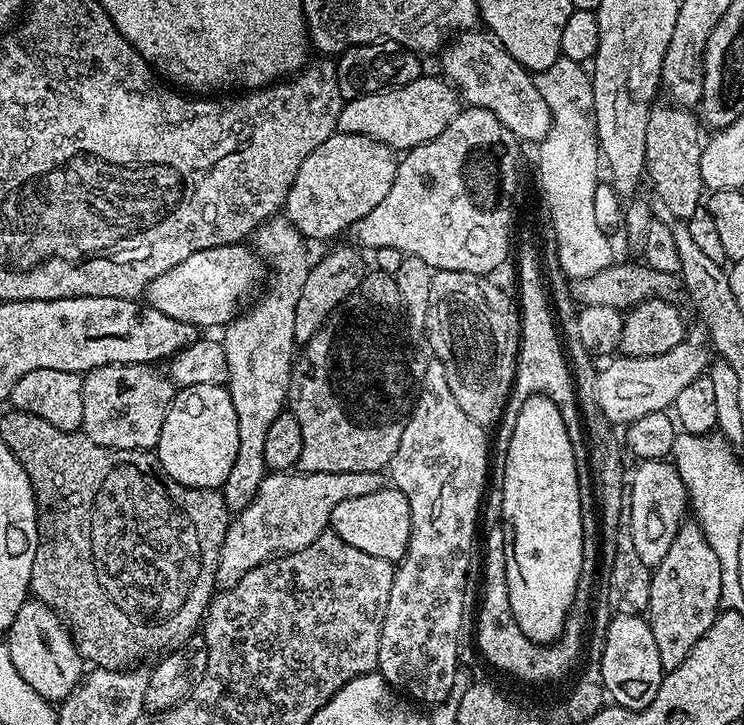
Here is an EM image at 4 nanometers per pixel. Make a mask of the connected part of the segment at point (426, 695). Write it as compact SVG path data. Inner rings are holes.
M435 358L429 360L428 369L424 372L422 392L420 394L419 391L418 397L415 399L406 430L402 432L402 440L399 442L398 450L394 452L390 463L391 483L399 492L406 494L406 498L410 502L412 533L410 534L410 542L406 546L406 554L394 568L394 582L390 586L390 602L386 602L386 618L382 622L382 642L378 646L376 666L384 681L391 688L396 689L397 692L413 701L421 700L421 702L416 701L421 705L435 706L441 704L450 694L450 690L454 686L454 674L461 667L459 660L460 627L464 624L464 591L468 588L468 571L472 568L472 547L478 544L478 536L476 540L476 519L477 522L481 519L482 501L485 499L486 485L489 483L490 436L481 424L466 418L462 406L458 406L458 402L454 402L454 394L450 394L450 386L446 382L446 370L442 366L442 362Z

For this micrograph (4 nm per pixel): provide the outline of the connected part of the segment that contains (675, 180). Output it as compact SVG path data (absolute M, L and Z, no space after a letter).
M668 102L657 103L650 110L650 118L646 122L646 162L644 171L647 179L652 179L654 191L662 196L663 201L674 210L674 214L688 221L694 210L701 207L702 197L706 189L702 178L702 135L700 136L701 121L695 111L678 108Z

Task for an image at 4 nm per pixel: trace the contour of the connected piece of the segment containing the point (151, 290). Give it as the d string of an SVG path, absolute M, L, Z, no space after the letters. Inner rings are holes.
M247 243L227 244L210 250L198 250L198 254L190 254L186 262L178 262L178 266L166 270L166 274L158 274L158 278L154 278L154 282L150 282L144 291L143 299L154 310L162 310L162 314L178 318L178 322L190 322L200 330L219 329L237 315L241 307L239 304L256 287L261 287L265 276L264 261Z

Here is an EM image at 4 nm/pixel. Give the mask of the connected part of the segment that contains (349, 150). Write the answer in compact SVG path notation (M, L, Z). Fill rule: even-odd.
M338 130L302 162L284 199L283 211L309 241L328 240L339 232L347 233L390 194L397 163L397 153L390 146L369 136Z

